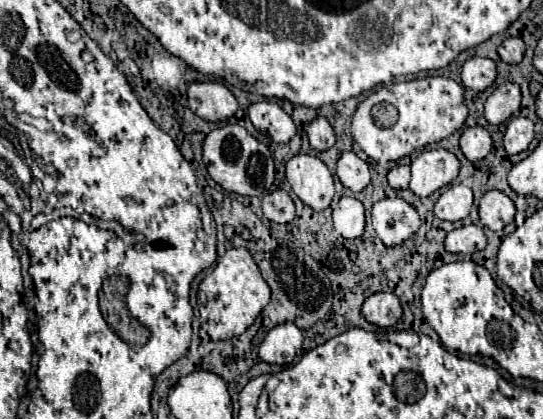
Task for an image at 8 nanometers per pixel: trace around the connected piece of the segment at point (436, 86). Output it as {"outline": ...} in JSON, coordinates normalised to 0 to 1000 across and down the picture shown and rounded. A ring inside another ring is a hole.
{"outline":[[[794,179],[775,184],[761,193],[735,193],[720,208],[702,208],[672,232],[672,241],[661,246],[650,289],[646,289],[646,317],[650,332],[661,341],[661,351],[691,384],[731,384],[738,375],[757,370],[768,356],[786,351],[790,341],[805,341],[820,327],[827,327],[834,313],[842,313],[860,284],[860,251],[853,236],[853,208],[838,198],[827,184]],[[683,265],[691,279],[691,298],[683,284]],[[727,265],[735,265],[735,284],[724,303],[702,303],[720,298],[727,284]]]}

